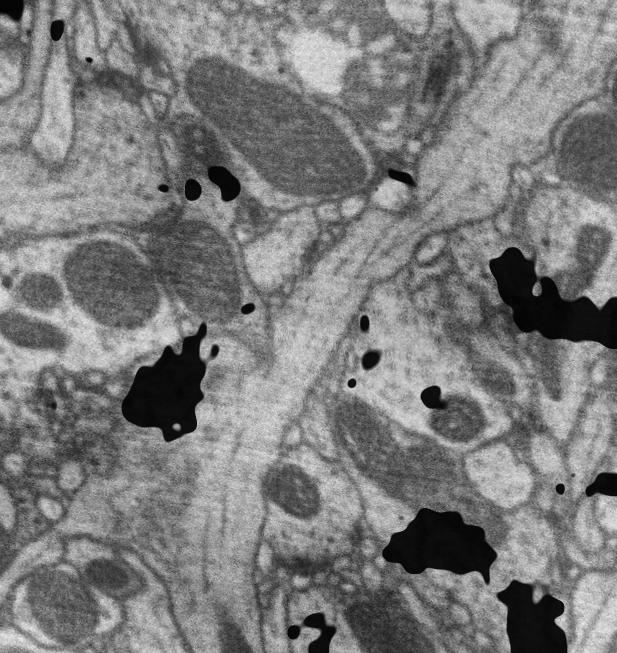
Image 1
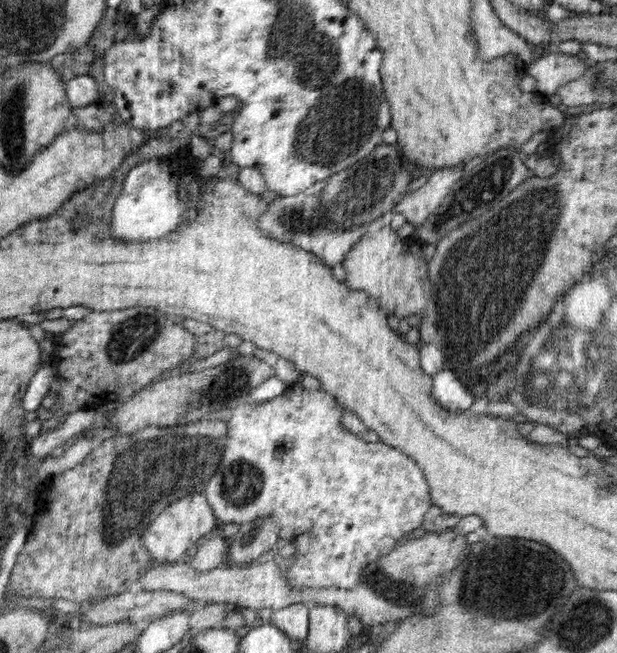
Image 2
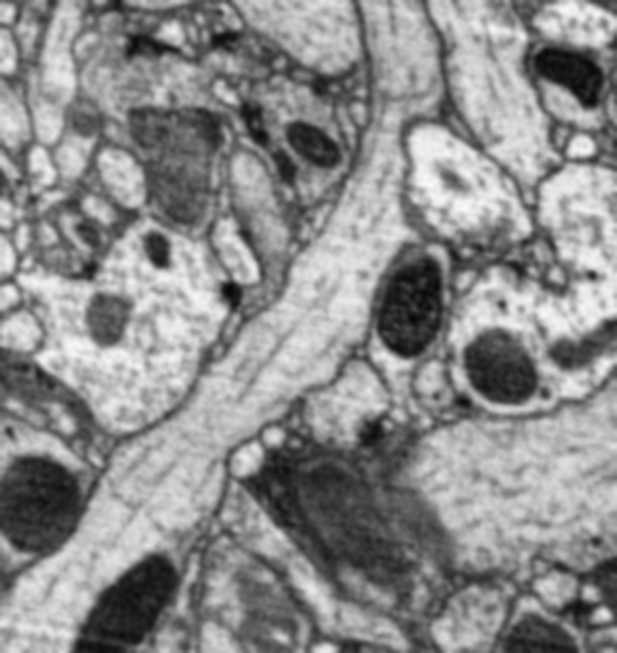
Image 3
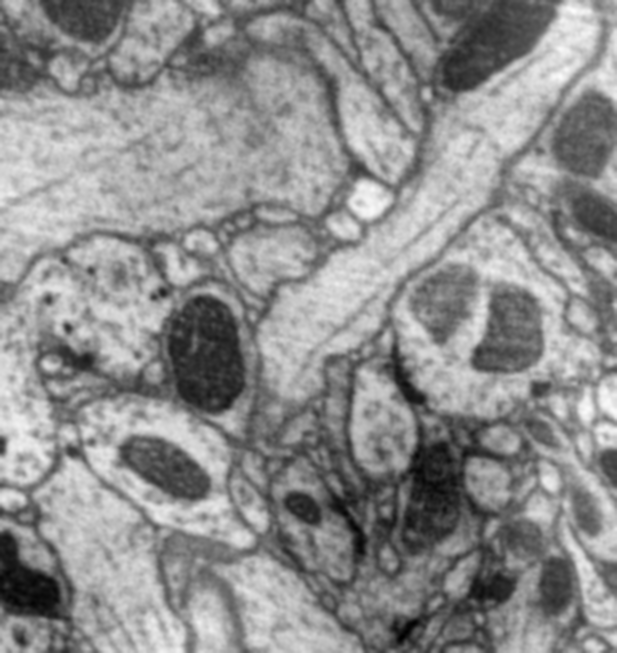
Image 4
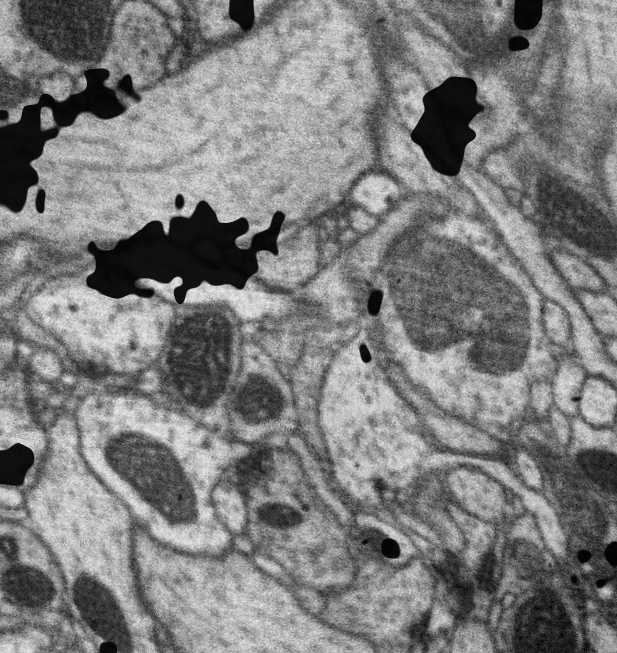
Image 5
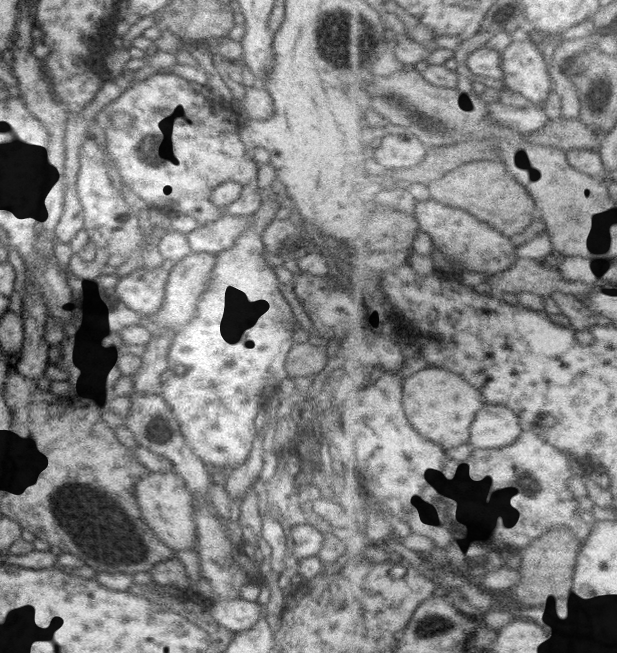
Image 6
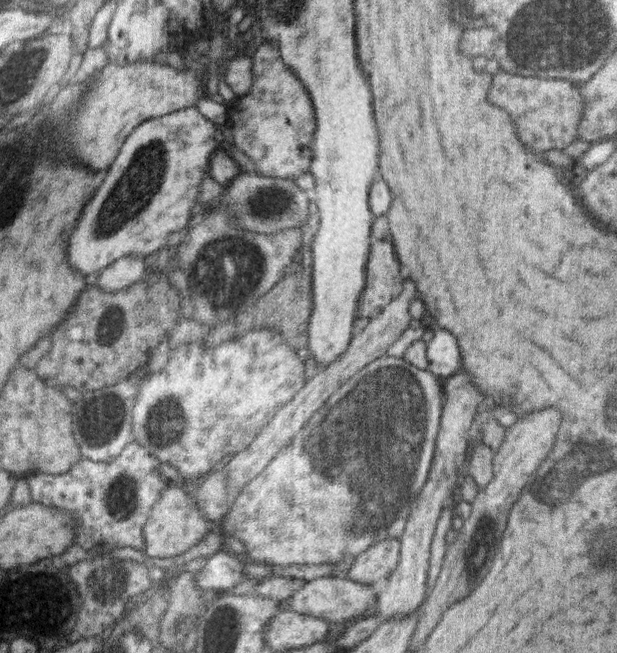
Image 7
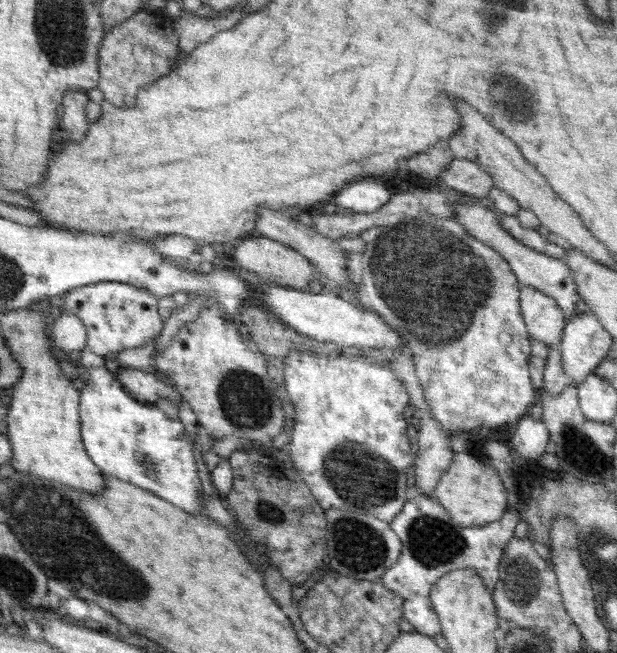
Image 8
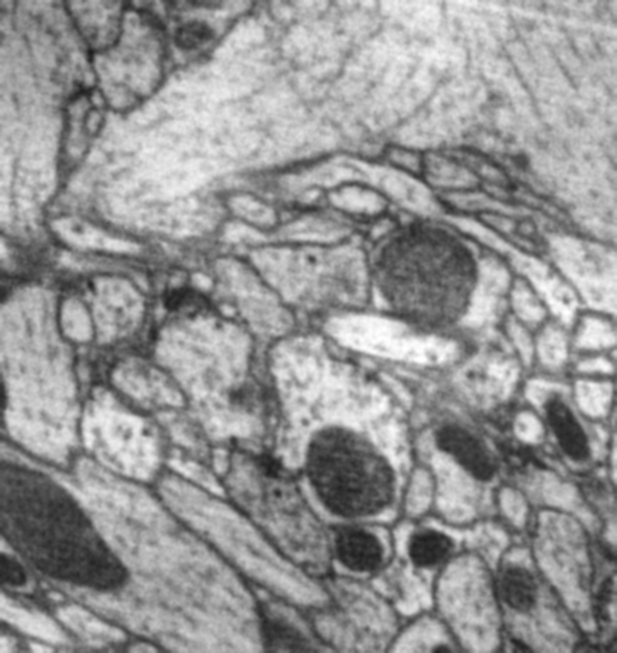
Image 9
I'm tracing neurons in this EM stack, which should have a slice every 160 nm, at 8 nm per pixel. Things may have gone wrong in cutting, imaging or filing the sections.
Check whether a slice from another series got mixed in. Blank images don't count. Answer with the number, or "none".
6

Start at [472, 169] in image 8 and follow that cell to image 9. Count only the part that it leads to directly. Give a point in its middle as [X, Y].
[443, 175]

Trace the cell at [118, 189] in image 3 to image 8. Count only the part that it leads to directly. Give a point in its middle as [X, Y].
[472, 491]

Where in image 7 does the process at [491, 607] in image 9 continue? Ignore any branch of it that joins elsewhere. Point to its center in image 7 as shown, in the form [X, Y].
[28, 534]

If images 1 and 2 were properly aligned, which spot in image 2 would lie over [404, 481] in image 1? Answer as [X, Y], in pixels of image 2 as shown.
[168, 440]

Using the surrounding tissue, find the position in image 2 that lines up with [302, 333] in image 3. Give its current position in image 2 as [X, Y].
[326, 328]

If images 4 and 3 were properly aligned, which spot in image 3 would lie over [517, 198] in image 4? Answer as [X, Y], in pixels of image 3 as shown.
[106, 451]

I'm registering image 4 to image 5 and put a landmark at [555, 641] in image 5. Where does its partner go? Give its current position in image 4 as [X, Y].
[550, 631]

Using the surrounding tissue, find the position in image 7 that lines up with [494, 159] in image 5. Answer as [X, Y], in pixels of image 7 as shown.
[495, 471]

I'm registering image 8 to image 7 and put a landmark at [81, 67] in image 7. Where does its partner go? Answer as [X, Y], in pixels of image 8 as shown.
[20, 513]

